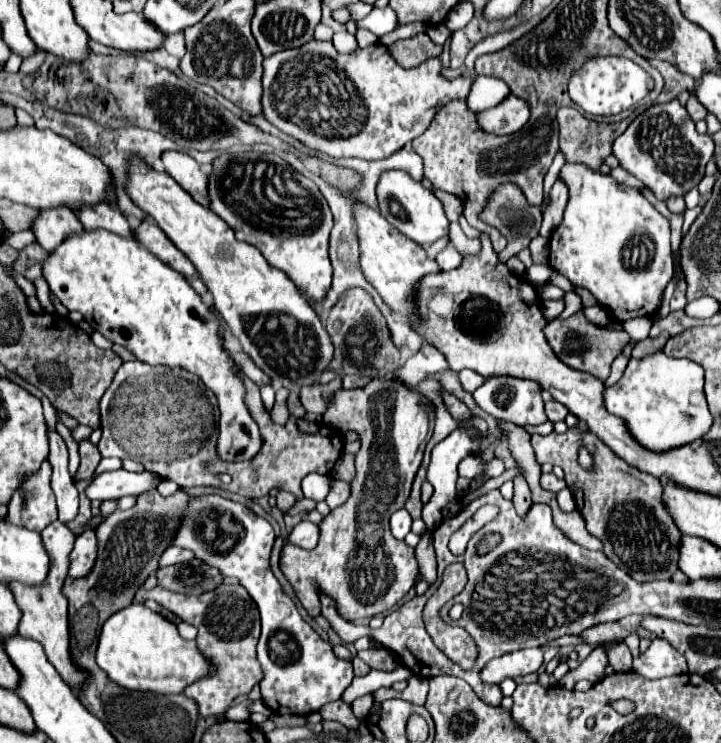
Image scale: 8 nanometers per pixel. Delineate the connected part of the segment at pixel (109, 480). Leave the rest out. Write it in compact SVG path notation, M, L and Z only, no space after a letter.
M124 469L106 471L92 479L92 483L86 489L86 495L90 499L100 499L100 501L118 499L126 495L138 497L140 493L156 489L160 481L162 477L152 471L142 471L142 473L128 473Z

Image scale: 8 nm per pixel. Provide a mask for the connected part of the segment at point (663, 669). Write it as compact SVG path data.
M656 639L652 641L652 645L648 647L648 651L640 657L634 659L634 671L640 673L642 677L668 677L668 675L676 675L676 673L686 673L686 659L676 653L676 649L664 641L664 639Z

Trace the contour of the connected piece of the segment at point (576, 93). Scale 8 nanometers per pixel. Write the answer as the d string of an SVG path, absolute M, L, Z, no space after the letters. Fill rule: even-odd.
M592 57L574 69L568 93L590 115L616 115L642 101L654 87L654 79L638 63L626 57Z

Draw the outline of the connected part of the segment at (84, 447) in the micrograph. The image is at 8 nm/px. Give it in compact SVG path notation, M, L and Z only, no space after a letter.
M82 439L78 445L80 445L80 465L78 465L78 471L76 471L74 479L82 481L82 479L92 477L92 473L94 473L94 469L96 469L102 455L100 455L98 447L88 439Z

